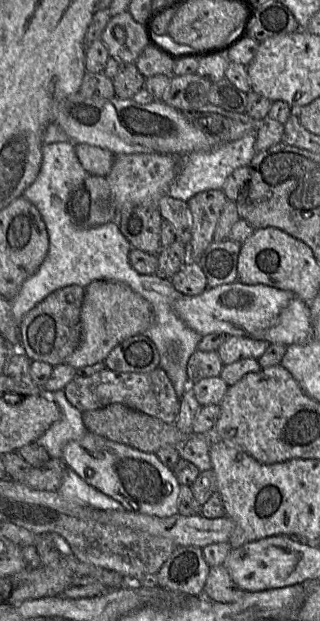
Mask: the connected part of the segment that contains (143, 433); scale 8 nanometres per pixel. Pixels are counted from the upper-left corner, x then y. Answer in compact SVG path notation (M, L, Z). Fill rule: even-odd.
M110 404L82 412L82 421L88 432L148 453L155 453L163 447L180 447L189 437L189 434L180 431L174 423L165 423L123 404Z

